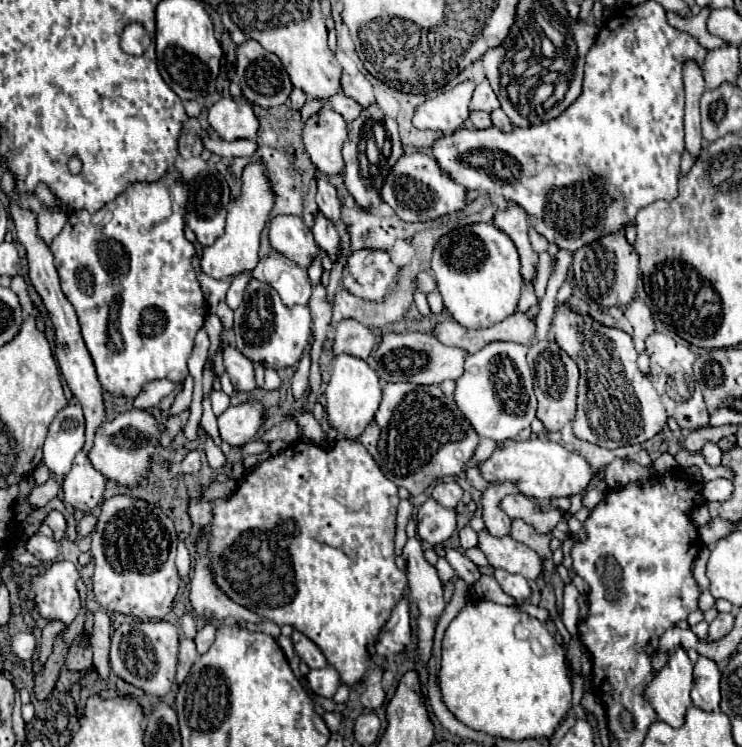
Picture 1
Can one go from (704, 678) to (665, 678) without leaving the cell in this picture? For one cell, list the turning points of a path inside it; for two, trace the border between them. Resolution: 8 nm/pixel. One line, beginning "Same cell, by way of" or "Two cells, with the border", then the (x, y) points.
Two cells, with the border (692, 705), (690, 693), (694, 684), (694, 663)

